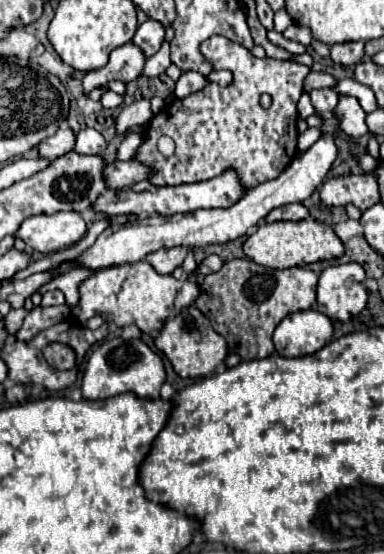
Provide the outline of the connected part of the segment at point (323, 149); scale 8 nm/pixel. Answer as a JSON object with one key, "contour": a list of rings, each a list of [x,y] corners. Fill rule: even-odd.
{"contour":[[[312,89],[310,91],[312,105],[318,115],[324,117],[322,121],[322,131],[324,135],[302,155],[302,159],[292,161],[286,167],[286,173],[274,181],[266,181],[242,197],[242,201],[234,203],[230,209],[200,209],[194,213],[184,213],[184,215],[150,215],[150,217],[140,217],[136,221],[126,221],[122,225],[110,225],[92,247],[88,247],[84,253],[80,253],[76,259],[72,259],[78,267],[90,269],[90,271],[100,271],[108,267],[116,267],[122,263],[134,263],[144,259],[148,253],[154,253],[158,249],[172,249],[172,247],[206,247],[206,245],[218,245],[226,243],[232,239],[242,237],[252,225],[258,225],[272,209],[284,207],[290,203],[300,203],[308,199],[314,189],[322,183],[326,173],[330,171],[334,159],[336,159],[336,145],[334,145],[334,133],[336,133],[336,119],[332,117],[332,109],[338,103],[338,95],[332,89]]]}

